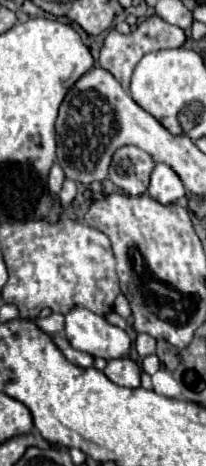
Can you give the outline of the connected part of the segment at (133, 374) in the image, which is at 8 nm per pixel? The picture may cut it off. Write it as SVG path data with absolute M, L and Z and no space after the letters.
M130 357L110 359L106 369L104 369L104 373L116 385L122 385L122 387L140 387L140 367Z

